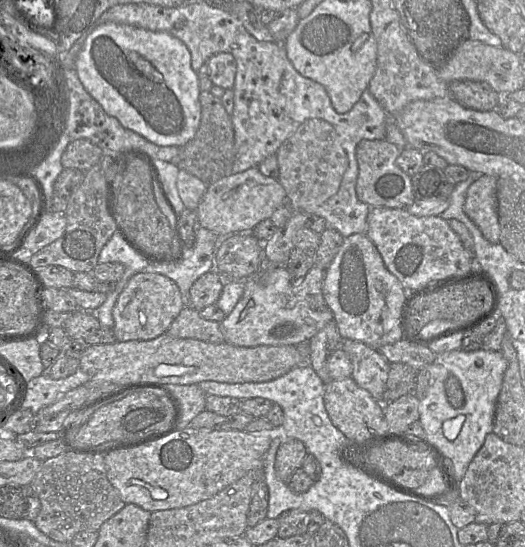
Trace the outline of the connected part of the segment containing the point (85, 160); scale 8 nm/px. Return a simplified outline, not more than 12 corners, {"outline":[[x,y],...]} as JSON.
{"outline":[[88,139],[67,145],[61,156],[63,168],[86,172],[103,155]]}

